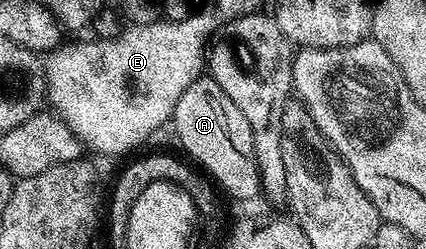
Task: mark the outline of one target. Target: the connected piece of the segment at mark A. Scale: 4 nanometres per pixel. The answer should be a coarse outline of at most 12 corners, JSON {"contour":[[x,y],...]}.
{"contour":[[218,82],[186,86],[181,146],[236,200],[261,195],[250,122]]}

